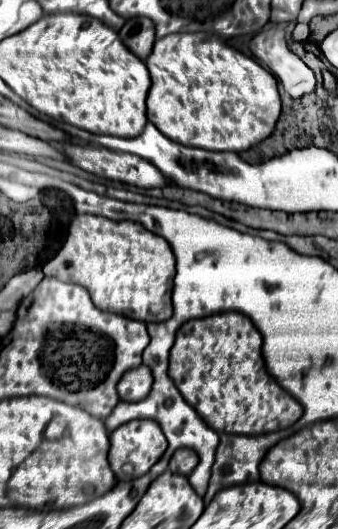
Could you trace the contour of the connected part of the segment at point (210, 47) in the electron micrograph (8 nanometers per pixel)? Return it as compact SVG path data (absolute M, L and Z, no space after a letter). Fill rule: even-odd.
M213 33L161 37L145 65L151 75L147 119L171 141L207 151L239 153L267 139L277 125L281 113L277 79Z

